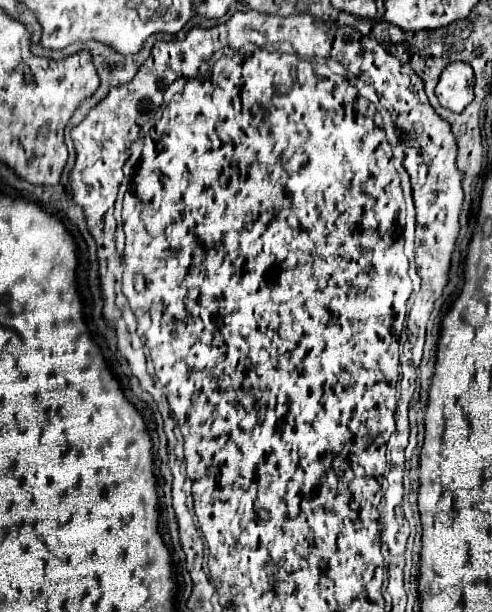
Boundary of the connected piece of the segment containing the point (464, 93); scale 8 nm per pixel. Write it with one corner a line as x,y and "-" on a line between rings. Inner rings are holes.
452,62
444,68
436,86
440,106
450,112
464,110
474,100
474,70
464,62

